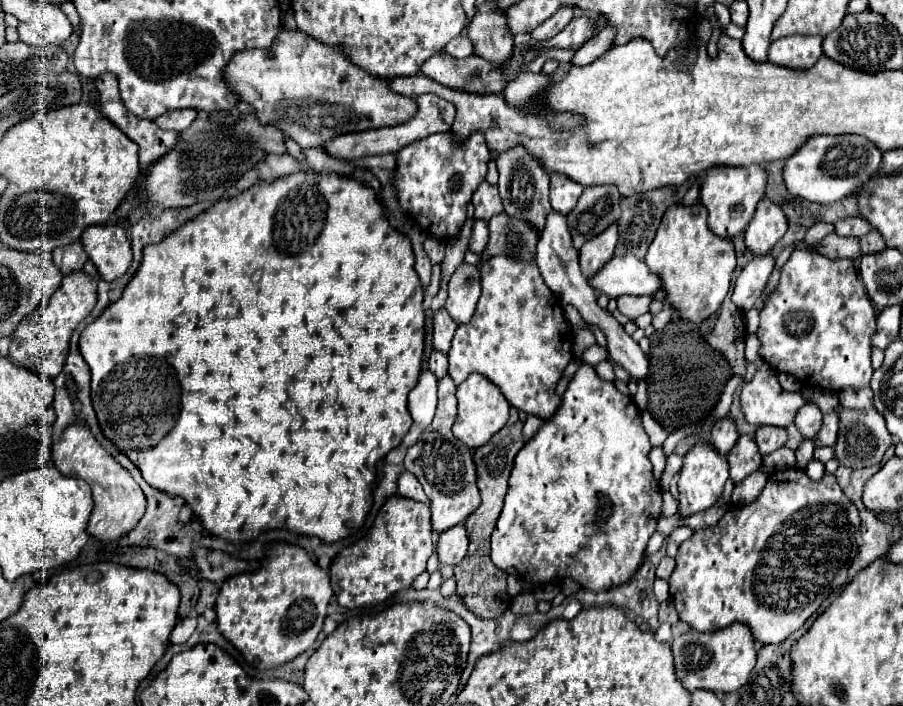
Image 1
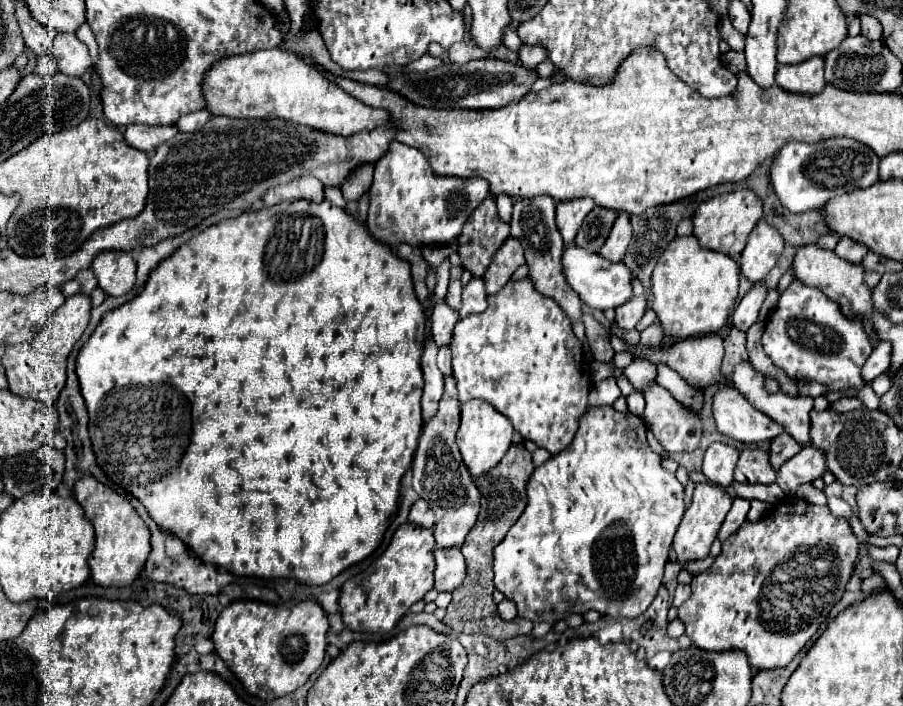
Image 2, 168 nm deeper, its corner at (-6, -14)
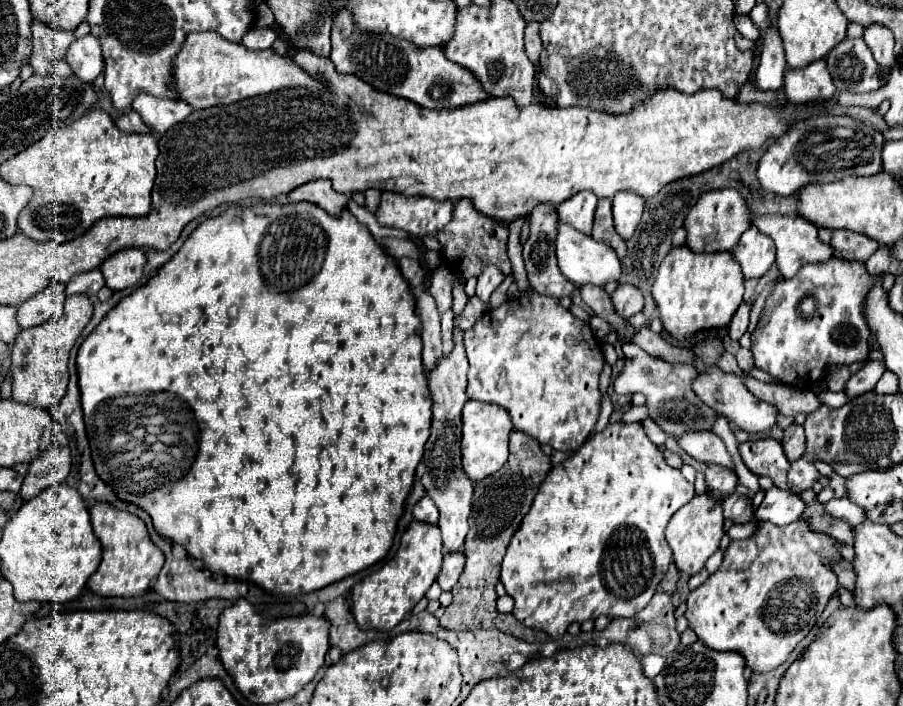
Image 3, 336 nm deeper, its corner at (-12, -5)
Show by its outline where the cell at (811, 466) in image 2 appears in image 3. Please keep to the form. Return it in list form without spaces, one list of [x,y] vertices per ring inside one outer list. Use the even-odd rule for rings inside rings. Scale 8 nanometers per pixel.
[[[806,456],[794,460],[792,466],[790,466],[790,472],[788,472],[788,482],[792,482],[792,492],[796,492],[798,488],[800,490],[812,488],[812,484],[818,478],[820,478],[820,472],[816,470],[814,460],[810,460]]]

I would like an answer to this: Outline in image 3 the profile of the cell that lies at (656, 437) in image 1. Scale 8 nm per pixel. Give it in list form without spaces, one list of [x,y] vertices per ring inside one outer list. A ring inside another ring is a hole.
[[[646,418],[646,420],[642,420],[642,426],[644,426],[644,430],[646,430],[646,434],[648,434],[648,438],[656,444],[656,446],[664,446],[664,442],[666,442],[666,438],[668,438],[668,434],[652,420],[652,418]]]

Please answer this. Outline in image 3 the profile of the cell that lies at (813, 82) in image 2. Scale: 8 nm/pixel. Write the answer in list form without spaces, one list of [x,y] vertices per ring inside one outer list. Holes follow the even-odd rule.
[[[826,60],[810,62],[804,68],[788,68],[784,76],[784,92],[794,104],[828,100],[836,92],[836,86],[826,70]]]

